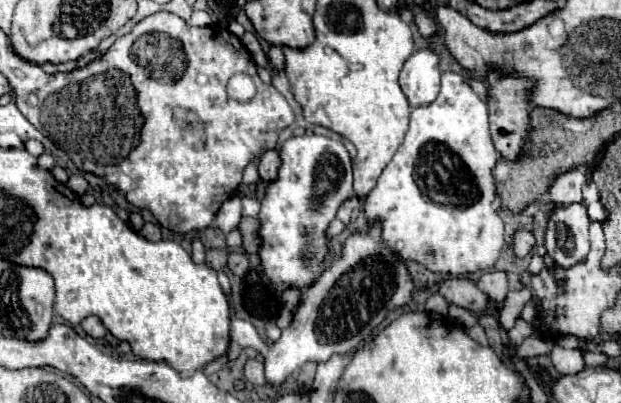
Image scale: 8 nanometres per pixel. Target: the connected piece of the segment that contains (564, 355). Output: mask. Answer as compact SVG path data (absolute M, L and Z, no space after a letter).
M555 346L549 356L551 356L559 374L575 374L585 368L581 350L565 350L561 346Z

